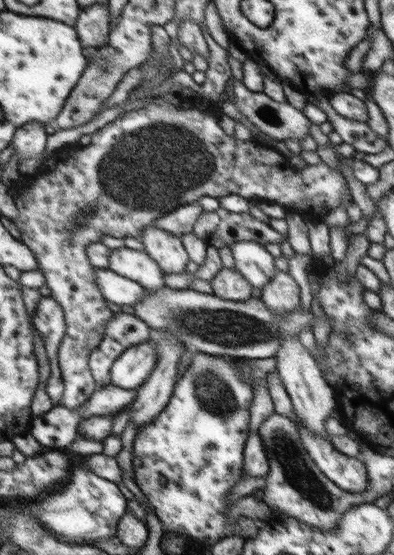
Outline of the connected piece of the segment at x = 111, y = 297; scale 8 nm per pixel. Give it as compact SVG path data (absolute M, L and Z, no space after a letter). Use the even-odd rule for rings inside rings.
M95 268L95 285L103 298L118 305L132 305L145 295L146 289L140 284L118 275L115 271Z

